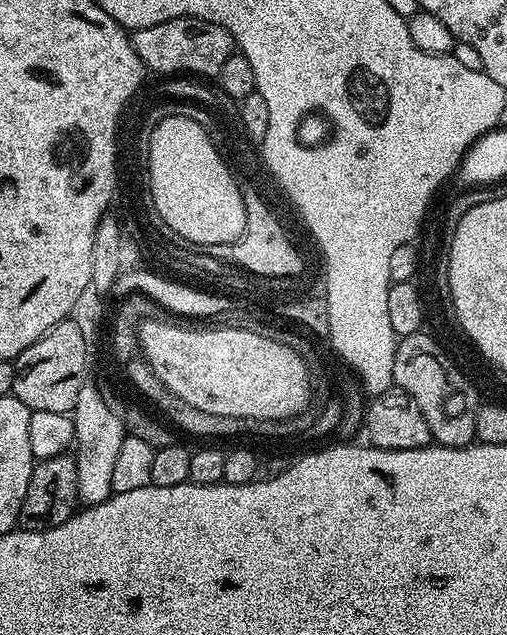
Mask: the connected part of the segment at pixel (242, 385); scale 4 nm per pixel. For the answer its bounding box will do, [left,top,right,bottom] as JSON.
[138,320,313,424]

